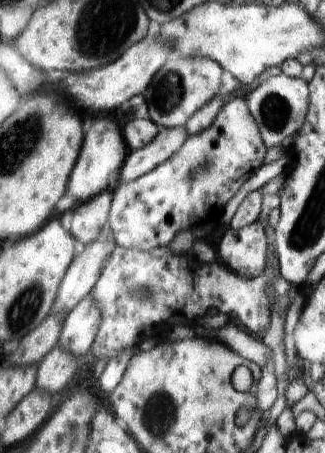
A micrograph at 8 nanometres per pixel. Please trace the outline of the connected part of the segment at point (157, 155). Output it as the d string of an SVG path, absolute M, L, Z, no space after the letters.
M163 127L161 135L157 136L151 144L130 152L128 159L124 161L124 168L118 175L118 183L131 183L153 171L158 165L164 164L175 155L187 138L184 127L167 129Z

